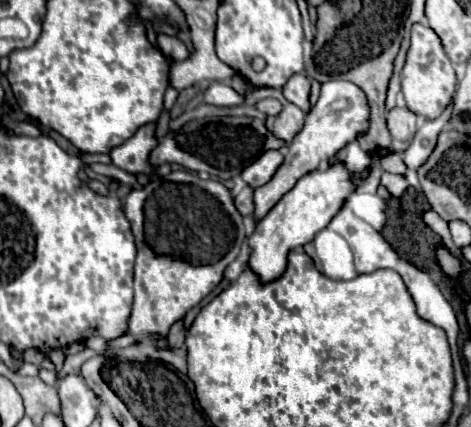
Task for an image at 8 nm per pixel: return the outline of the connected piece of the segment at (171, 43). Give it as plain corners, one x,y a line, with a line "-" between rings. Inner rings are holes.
158,34
158,48
162,50
162,54
170,60
184,60
188,58
188,48
184,46
182,40
174,38
174,36
168,36
168,34

